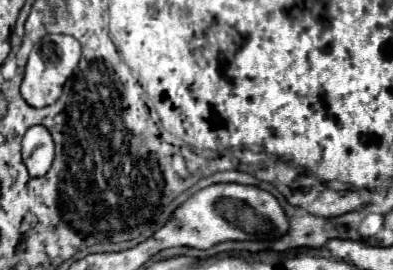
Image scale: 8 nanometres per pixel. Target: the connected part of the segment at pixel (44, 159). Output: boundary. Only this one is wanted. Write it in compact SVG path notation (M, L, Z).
M33 126L25 132L23 142L21 142L21 152L23 152L23 164L27 166L27 172L33 178L45 176L47 170L51 168L53 162L53 140L47 128L43 126Z

